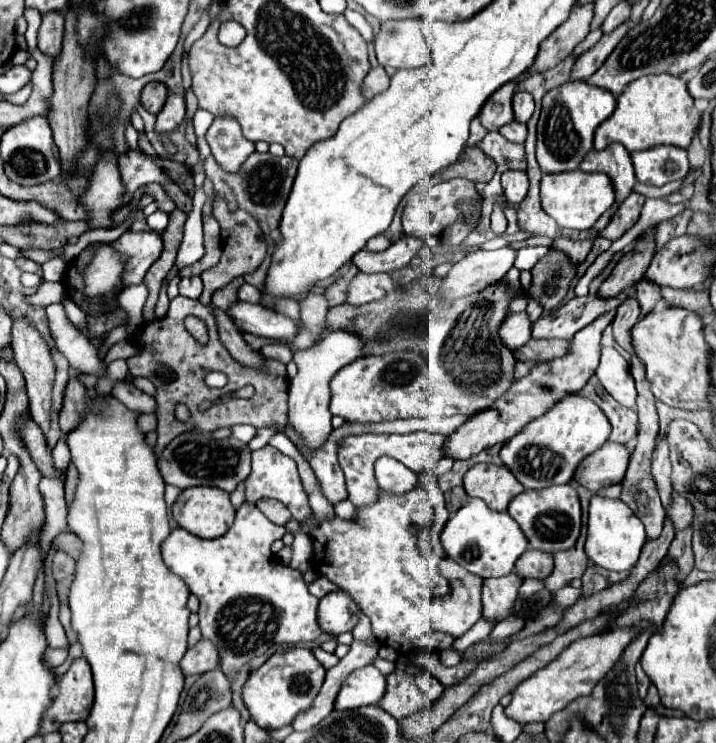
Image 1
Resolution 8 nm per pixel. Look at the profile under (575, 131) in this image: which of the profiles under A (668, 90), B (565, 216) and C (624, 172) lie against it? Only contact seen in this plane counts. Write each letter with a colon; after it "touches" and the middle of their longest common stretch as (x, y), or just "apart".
A: touches (604, 121)
B: touches (561, 172)
C: touches (584, 158)

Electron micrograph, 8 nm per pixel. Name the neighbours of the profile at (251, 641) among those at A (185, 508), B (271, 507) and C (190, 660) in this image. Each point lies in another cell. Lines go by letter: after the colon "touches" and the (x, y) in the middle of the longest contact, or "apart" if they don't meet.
A: touches (207, 539)
B: touches (268, 517)
C: touches (216, 647)

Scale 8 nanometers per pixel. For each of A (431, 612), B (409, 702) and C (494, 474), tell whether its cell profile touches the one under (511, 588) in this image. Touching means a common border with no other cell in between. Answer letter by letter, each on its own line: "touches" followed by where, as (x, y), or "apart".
A: touches (481, 598)
B: apart
C: apart

